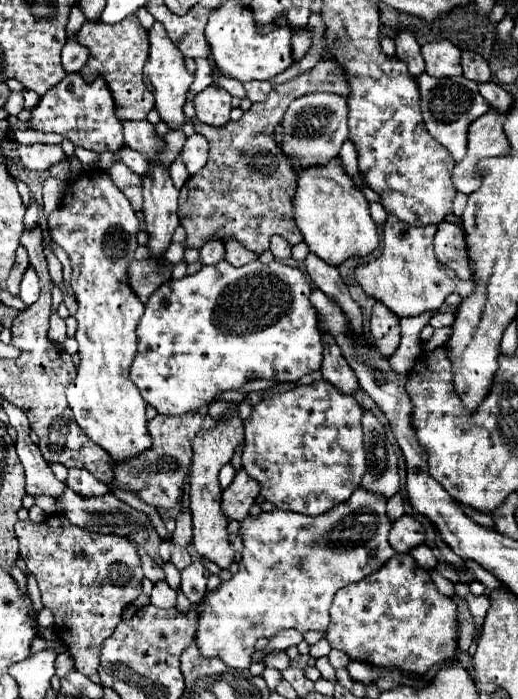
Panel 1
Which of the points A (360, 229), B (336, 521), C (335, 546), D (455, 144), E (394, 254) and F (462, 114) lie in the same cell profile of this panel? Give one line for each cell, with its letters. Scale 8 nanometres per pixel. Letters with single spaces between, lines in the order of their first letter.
A
B C
D F
E

